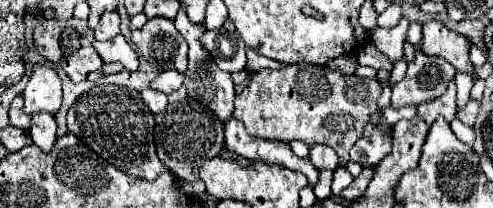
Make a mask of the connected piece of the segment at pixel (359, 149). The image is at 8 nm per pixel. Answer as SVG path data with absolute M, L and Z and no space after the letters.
M369 121L367 127L363 127L363 137L351 149L351 161L361 165L377 165L391 151L391 145L391 133L383 131L379 123Z

